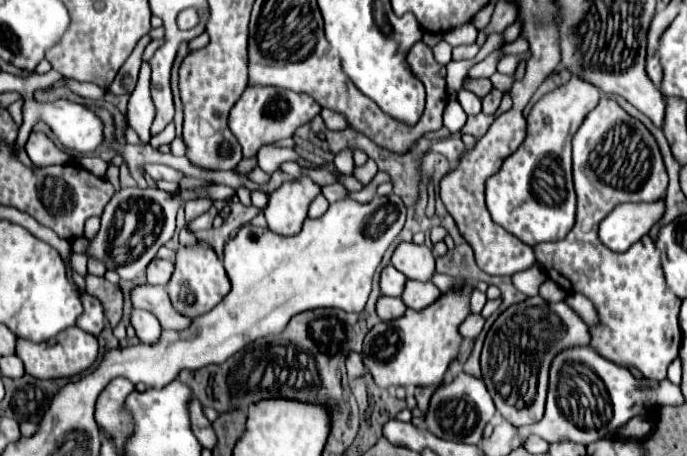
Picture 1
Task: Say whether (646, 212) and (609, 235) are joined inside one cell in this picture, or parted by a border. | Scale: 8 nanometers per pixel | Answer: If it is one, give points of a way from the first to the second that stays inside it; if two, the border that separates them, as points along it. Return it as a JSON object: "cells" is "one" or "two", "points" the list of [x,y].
{"cells":"one","points":[[627,223]]}

